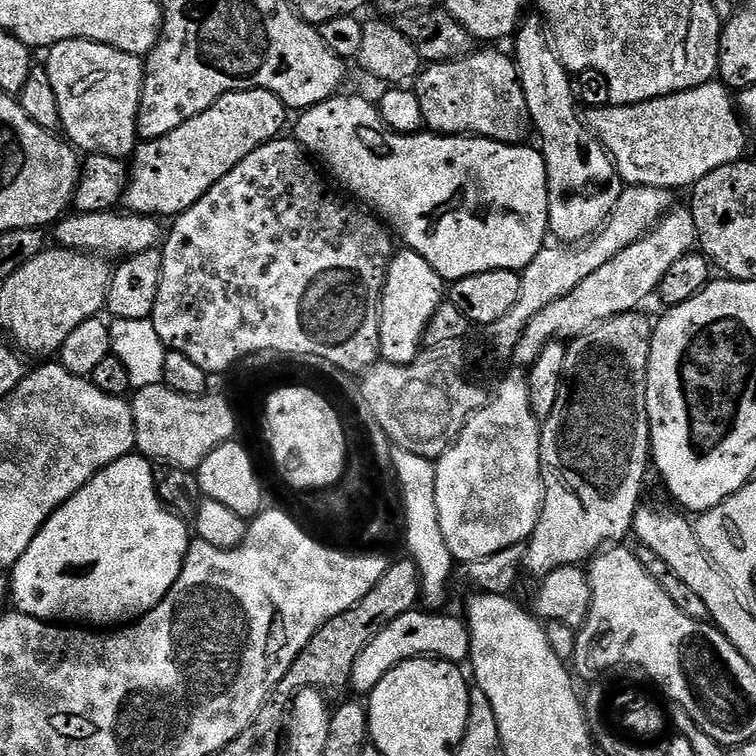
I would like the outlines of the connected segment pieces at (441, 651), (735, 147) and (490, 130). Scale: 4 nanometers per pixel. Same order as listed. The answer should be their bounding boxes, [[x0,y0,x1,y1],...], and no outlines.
[[350,610,471,694],[586,82,749,189],[414,46,532,145]]

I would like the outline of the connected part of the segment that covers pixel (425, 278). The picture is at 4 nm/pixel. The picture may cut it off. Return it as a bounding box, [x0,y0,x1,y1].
[380,250,446,364]

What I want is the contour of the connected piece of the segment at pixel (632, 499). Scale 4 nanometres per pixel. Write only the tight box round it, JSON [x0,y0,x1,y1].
[523,310,654,578]

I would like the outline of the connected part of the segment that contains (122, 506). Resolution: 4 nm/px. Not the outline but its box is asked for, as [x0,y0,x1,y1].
[10,454,190,630]

